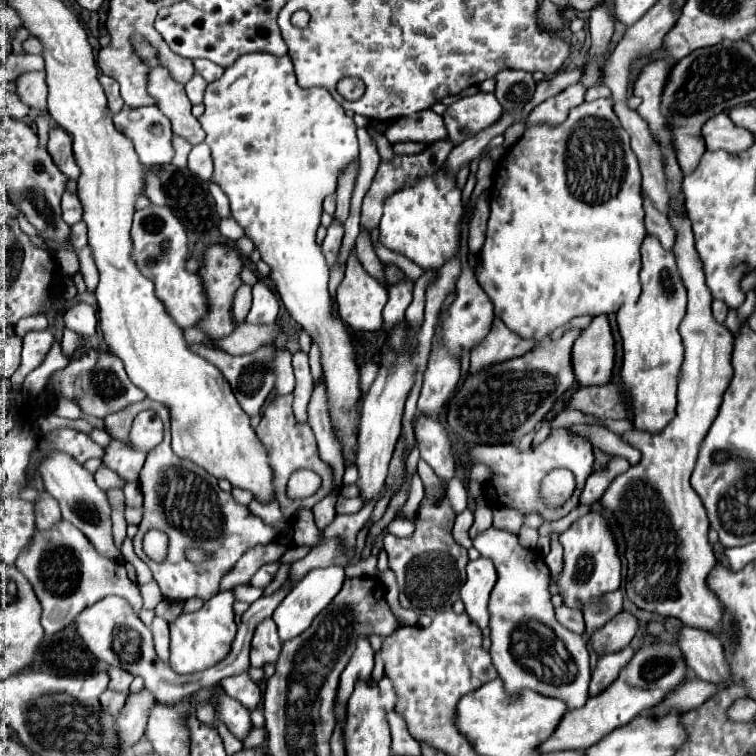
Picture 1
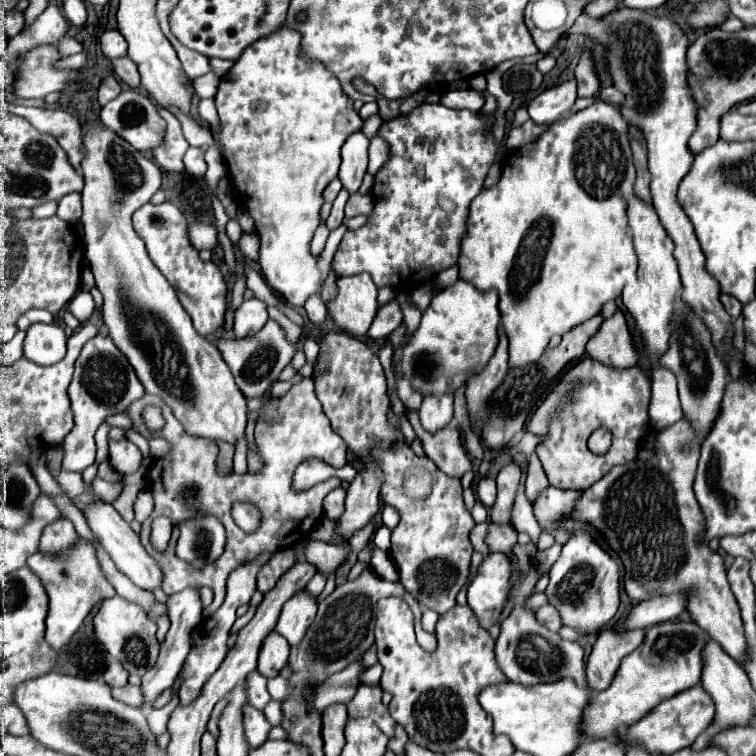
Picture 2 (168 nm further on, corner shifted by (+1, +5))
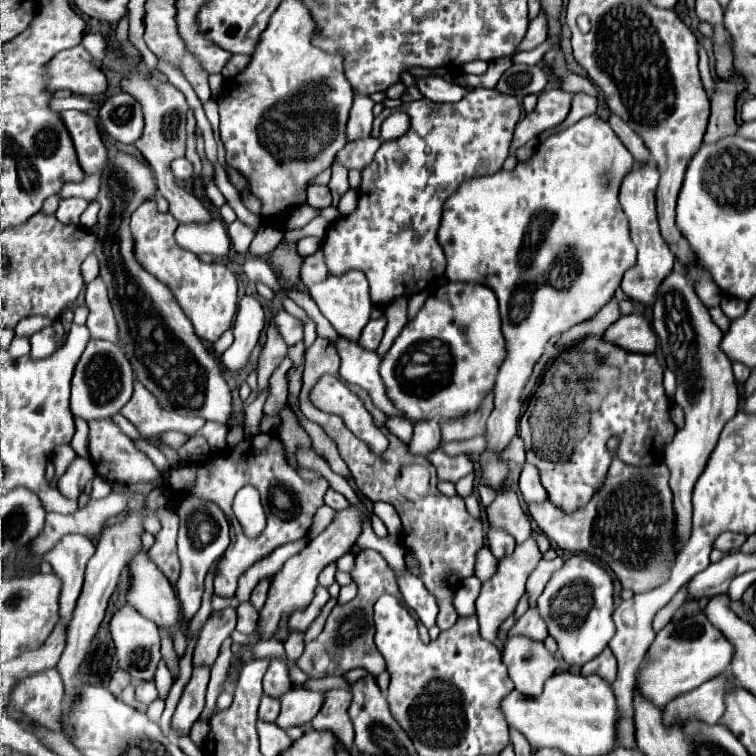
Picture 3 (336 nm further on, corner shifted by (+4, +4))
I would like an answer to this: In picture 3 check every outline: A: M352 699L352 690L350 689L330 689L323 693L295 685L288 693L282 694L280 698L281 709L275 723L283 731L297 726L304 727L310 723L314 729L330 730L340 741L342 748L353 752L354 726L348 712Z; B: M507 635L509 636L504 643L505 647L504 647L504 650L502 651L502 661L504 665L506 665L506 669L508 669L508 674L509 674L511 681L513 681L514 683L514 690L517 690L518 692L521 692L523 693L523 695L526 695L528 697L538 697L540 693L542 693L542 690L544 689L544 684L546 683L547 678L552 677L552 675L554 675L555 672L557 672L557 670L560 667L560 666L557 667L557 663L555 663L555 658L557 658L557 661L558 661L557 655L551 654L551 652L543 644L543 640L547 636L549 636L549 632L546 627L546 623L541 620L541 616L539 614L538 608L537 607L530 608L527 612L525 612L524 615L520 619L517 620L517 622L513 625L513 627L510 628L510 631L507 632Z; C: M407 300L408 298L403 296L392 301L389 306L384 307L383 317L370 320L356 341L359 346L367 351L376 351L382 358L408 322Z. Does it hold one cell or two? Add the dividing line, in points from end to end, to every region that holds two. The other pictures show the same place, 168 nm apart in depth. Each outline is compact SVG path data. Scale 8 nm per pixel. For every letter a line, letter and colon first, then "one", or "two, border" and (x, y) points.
A: two, border (324, 693), (323, 703), (311, 719), (311, 722)
B: two, border (508, 638), (521, 635), (542, 642)
C: two, border (384, 316), (386, 323), (376, 350)

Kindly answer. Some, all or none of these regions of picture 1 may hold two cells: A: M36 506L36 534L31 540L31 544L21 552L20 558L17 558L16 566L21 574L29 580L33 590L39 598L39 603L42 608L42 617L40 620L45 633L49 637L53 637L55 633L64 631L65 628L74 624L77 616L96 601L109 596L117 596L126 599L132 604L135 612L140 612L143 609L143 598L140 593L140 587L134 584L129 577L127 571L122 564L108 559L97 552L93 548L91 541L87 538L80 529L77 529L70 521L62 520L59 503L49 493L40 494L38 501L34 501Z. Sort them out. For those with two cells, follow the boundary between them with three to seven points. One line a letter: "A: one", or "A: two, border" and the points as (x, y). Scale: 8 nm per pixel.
A: two, border (62, 520), (46, 531), (36, 530)

